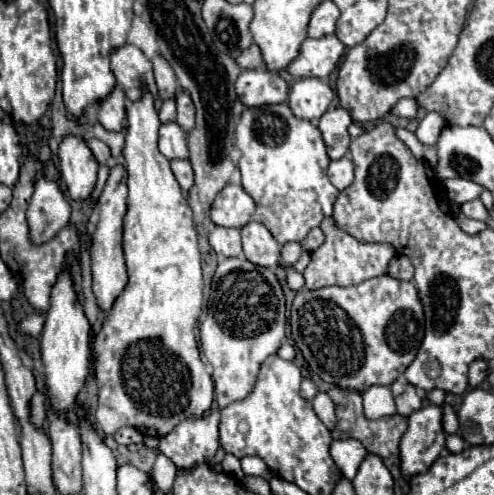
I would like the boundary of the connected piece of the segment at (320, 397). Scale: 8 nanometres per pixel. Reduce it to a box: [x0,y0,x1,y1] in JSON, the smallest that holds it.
[312,393,336,431]

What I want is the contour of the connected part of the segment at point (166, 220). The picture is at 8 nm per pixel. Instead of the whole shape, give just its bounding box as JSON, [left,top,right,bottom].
[94,89,214,437]

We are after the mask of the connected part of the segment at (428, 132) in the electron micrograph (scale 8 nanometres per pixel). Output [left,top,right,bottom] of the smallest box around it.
[416,113,446,147]

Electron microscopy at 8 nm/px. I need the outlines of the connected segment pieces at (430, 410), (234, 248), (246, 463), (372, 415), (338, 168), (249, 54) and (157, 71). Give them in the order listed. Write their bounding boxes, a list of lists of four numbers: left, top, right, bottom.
[[400,405,444,479],[210,227,242,257],[242,457,272,479],[362,385,396,419],[328,157,354,191],[236,43,264,69],[154,57,176,99]]

